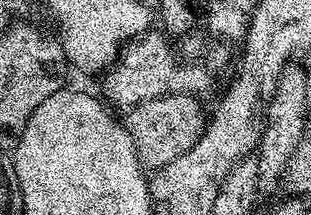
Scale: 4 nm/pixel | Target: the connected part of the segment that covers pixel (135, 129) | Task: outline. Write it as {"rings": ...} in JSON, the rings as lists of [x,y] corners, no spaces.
{"rings":[[[169,93],[156,99],[141,101],[125,110],[124,124],[138,152],[139,162],[147,170],[163,169],[176,155],[184,155],[206,129],[208,113],[202,110],[197,96],[189,93]]]}

